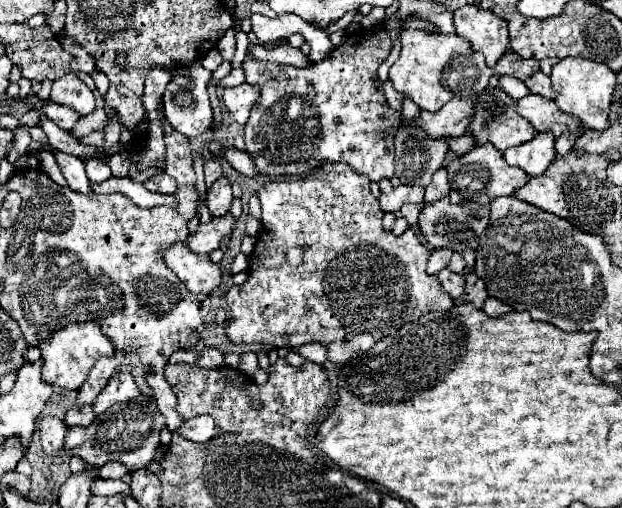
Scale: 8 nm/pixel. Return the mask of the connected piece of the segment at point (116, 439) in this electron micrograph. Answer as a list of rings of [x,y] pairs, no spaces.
[[[141,394],[141,396],[137,396],[131,402],[115,404],[107,412],[95,416],[93,424],[85,428],[85,440],[83,440],[83,444],[77,446],[77,448],[73,448],[73,450],[69,450],[67,454],[69,456],[81,456],[87,464],[95,464],[95,466],[103,466],[107,460],[117,460],[117,462],[125,464],[127,470],[147,468],[153,462],[153,456],[155,456],[155,452],[157,452],[157,448],[161,444],[159,442],[159,432],[163,430],[163,426],[165,426],[165,418],[163,418],[163,414],[157,408],[157,398]]]

